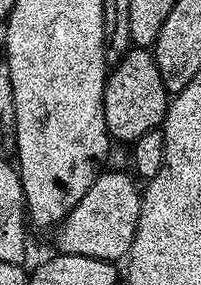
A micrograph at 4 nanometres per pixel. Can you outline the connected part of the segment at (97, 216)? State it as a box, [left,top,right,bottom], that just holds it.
[54,172,142,262]

